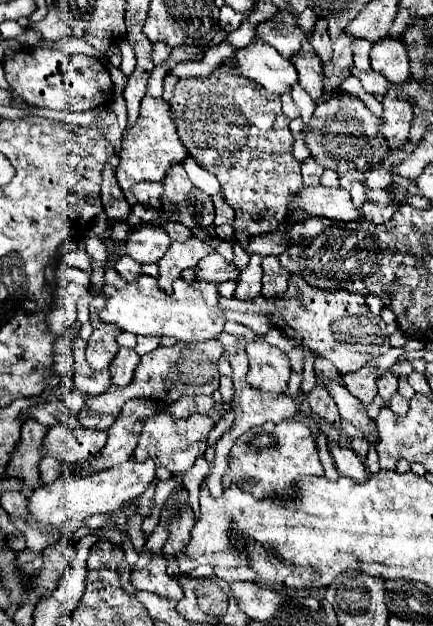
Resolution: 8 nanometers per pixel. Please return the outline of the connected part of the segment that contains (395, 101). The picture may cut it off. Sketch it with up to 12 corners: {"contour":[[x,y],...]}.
{"contour":[[390,84],[380,132],[390,146],[404,146],[414,106],[402,100],[404,84]]}

